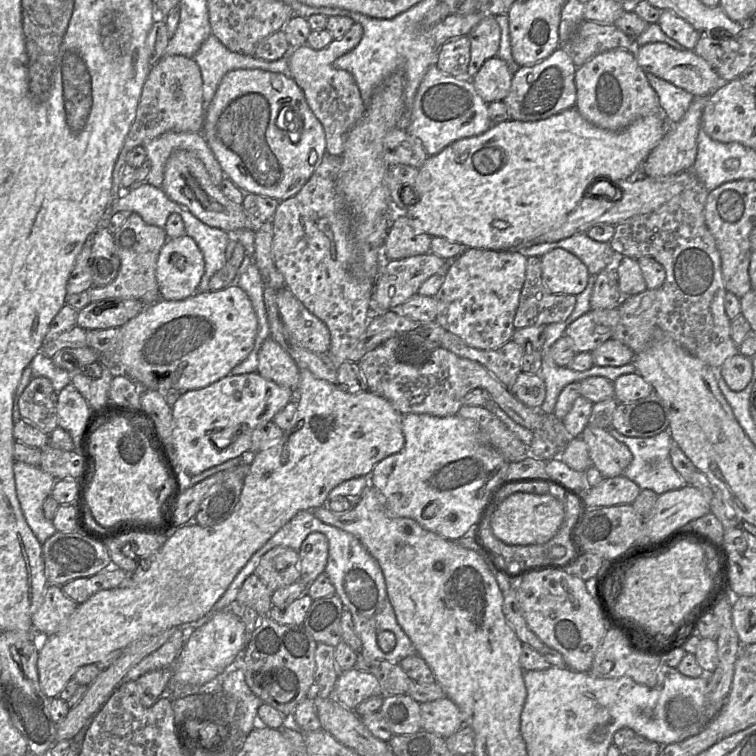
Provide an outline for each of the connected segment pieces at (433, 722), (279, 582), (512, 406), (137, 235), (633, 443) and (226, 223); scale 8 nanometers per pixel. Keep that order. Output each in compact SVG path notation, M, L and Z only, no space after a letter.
M449 697L421 703L420 709L422 730L446 738L464 725L459 707Z
M274 547L261 557L254 573L271 592L287 587L300 579L299 554L288 547Z
M402 333L390 338L367 353L358 364L367 390L389 401L401 414L455 415L463 405L465 395L475 388L486 390L495 405L530 431L540 428L544 415L550 414L525 406L480 363L459 357L415 333Z
M132 212L113 233L113 238L120 258L117 276L107 285L92 286L88 290L90 302L135 299L141 300L144 305L156 303L161 299L156 279L156 264L159 252L168 239L165 229L147 224L139 214Z
M612 427L607 430L612 437L624 443L629 448L632 454L632 461L623 475L635 482L642 490L650 489L660 495L668 491L680 489L686 485L671 462L670 449L673 441L668 430L647 438L627 437Z
M175 150L169 156L164 169L162 190L167 196L188 209L202 222L212 227L221 228L227 232L240 229L252 230L252 220L241 204L229 200L215 185L203 162L192 152Z

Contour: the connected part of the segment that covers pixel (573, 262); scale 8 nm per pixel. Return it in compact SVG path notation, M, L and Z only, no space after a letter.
M556 248L541 257L542 280L555 294L580 294L590 274L586 265L565 249Z

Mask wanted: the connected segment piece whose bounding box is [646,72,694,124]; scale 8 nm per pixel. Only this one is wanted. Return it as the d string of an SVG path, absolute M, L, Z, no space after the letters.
M646 72L646 78L659 97L662 114L668 124L679 122L694 96L682 88Z

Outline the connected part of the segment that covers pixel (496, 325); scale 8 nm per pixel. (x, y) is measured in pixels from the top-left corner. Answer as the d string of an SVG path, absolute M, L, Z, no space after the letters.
M469 248L464 249L463 252L454 260L449 261L449 264L444 271L444 282L441 285L440 289L434 296L437 303L437 315L435 321L442 326L444 329L450 331L455 334L459 338L461 338L464 342L466 342L469 346L474 348L482 349L482 350L491 350L500 347L506 342L510 341L515 330L513 326L513 320L516 313L516 309L518 307L520 293L525 281L525 272L526 272L526 263L527 258L518 250L487 250L487 249L476 249Z

